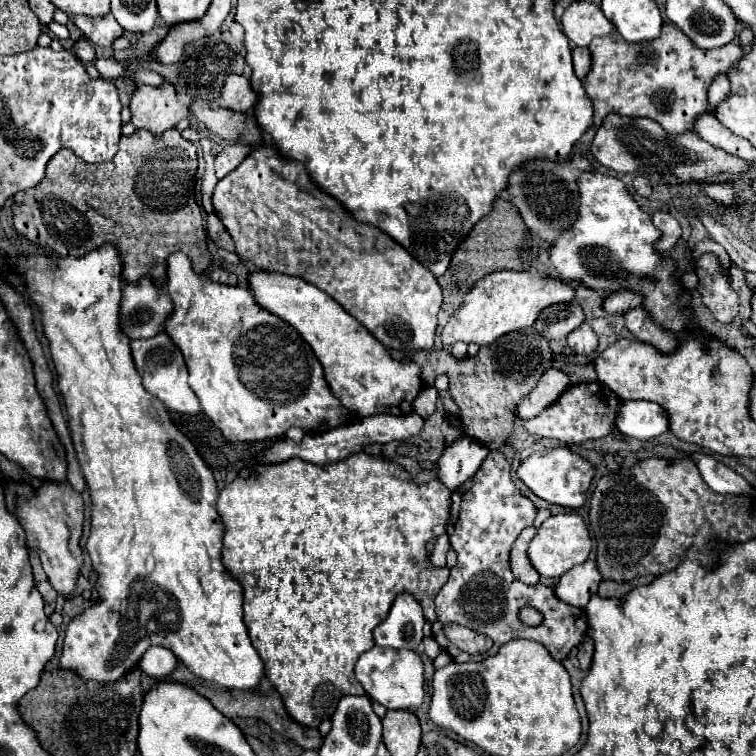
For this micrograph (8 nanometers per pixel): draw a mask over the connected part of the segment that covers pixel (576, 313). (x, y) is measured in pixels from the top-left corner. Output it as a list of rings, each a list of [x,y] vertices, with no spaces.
[[[575,300],[559,302],[541,310],[535,322],[535,330],[547,340],[561,340],[561,338],[567,338],[567,334],[571,334],[577,326],[581,326],[583,320],[585,320],[585,314]]]

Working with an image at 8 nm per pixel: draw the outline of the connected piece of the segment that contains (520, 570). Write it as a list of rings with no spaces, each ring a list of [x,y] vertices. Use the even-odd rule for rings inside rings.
[[[529,526],[525,528],[513,548],[511,548],[511,554],[509,554],[509,562],[511,562],[511,572],[517,580],[525,582],[525,584],[537,584],[537,572],[535,568],[531,566],[529,558],[527,558],[527,546],[529,546],[529,540],[535,536],[535,526]]]

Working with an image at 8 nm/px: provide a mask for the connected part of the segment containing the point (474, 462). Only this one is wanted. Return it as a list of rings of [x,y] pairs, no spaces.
[[[461,436],[453,444],[443,446],[441,458],[437,462],[437,476],[453,492],[465,480],[469,480],[473,472],[477,472],[487,454],[489,448],[485,444],[469,436]]]

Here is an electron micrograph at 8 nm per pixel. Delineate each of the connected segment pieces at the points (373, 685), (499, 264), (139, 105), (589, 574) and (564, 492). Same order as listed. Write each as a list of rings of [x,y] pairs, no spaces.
[[[373,646],[371,650],[363,652],[355,664],[355,676],[361,682],[361,686],[365,688],[365,692],[369,694],[371,700],[383,704],[387,710],[413,710],[417,706],[421,706],[423,702],[423,662],[421,658],[413,652],[413,650],[391,650],[391,648],[381,648],[381,646]]]
[[[497,198],[493,202],[493,210],[473,226],[469,236],[455,250],[447,272],[439,278],[439,284],[443,288],[443,310],[455,312],[457,304],[463,302],[463,296],[479,278],[497,270],[531,270],[537,262],[537,256],[537,236],[527,230],[517,208],[509,200]]]
[[[163,82],[161,86],[139,86],[131,96],[129,108],[133,126],[145,128],[155,136],[161,136],[189,116],[189,106],[183,106],[177,100],[177,92],[169,82]]]
[[[587,560],[585,564],[579,564],[577,568],[571,568],[569,572],[565,572],[565,576],[559,578],[553,590],[561,602],[577,608],[585,608],[585,604],[589,602],[589,596],[597,594],[601,580],[603,578],[597,572],[597,564],[593,560]]]
[[[547,448],[541,454],[531,454],[525,458],[517,468],[517,476],[541,500],[563,508],[581,508],[587,500],[587,490],[593,480],[593,466],[569,448]]]

